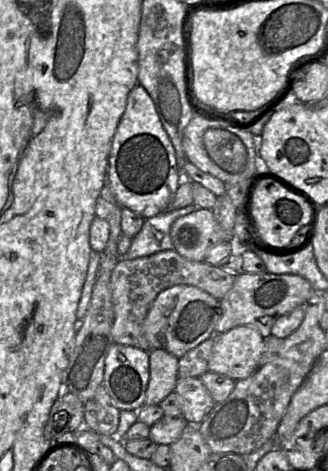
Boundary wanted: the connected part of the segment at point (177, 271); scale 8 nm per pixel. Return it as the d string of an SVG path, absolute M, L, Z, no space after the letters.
M175 250L160 251L132 260L120 258L110 279L114 310L111 335L114 343L133 346L147 352L152 351L143 333L143 322L151 304L161 291L175 285L192 285L220 300L232 288L237 274L205 261L189 260Z

